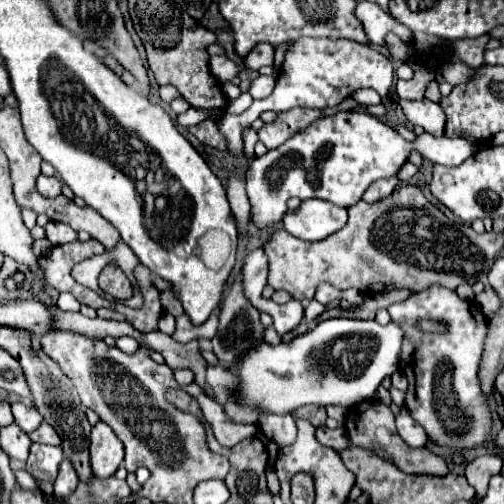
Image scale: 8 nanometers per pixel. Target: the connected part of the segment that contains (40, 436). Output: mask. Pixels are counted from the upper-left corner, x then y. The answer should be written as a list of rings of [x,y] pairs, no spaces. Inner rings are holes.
[[[42,422],[34,432],[28,434],[28,438],[32,442],[44,442],[44,444],[52,444],[52,446],[60,444],[60,436],[56,434],[56,430],[48,422]],[[48,438],[54,438],[54,440],[48,440]]]

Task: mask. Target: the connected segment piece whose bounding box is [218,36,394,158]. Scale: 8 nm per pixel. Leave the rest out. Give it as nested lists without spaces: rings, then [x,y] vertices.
[[[304,36],[296,40],[296,44],[288,50],[274,92],[264,100],[254,100],[252,106],[238,116],[224,114],[218,120],[218,130],[228,142],[228,152],[234,158],[240,158],[242,156],[242,128],[252,124],[260,116],[260,112],[264,110],[284,112],[296,106],[306,106],[306,108],[336,106],[340,104],[340,100],[348,98],[358,88],[374,88],[380,96],[384,96],[390,90],[392,76],[394,76],[394,70],[392,70],[390,58],[382,56],[372,46],[356,44],[356,40],[350,40],[350,38]]]

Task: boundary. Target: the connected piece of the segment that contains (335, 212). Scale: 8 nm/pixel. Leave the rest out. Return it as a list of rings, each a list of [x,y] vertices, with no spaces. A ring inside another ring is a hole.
[[[304,200],[300,208],[284,214],[282,224],[292,236],[318,242],[346,226],[346,208],[326,200]]]

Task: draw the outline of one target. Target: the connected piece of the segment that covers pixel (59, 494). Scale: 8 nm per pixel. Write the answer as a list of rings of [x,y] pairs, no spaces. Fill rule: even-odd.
[[[62,460],[60,464],[60,474],[54,482],[54,496],[56,498],[68,498],[78,486],[78,474],[76,470],[72,468],[70,460]]]

